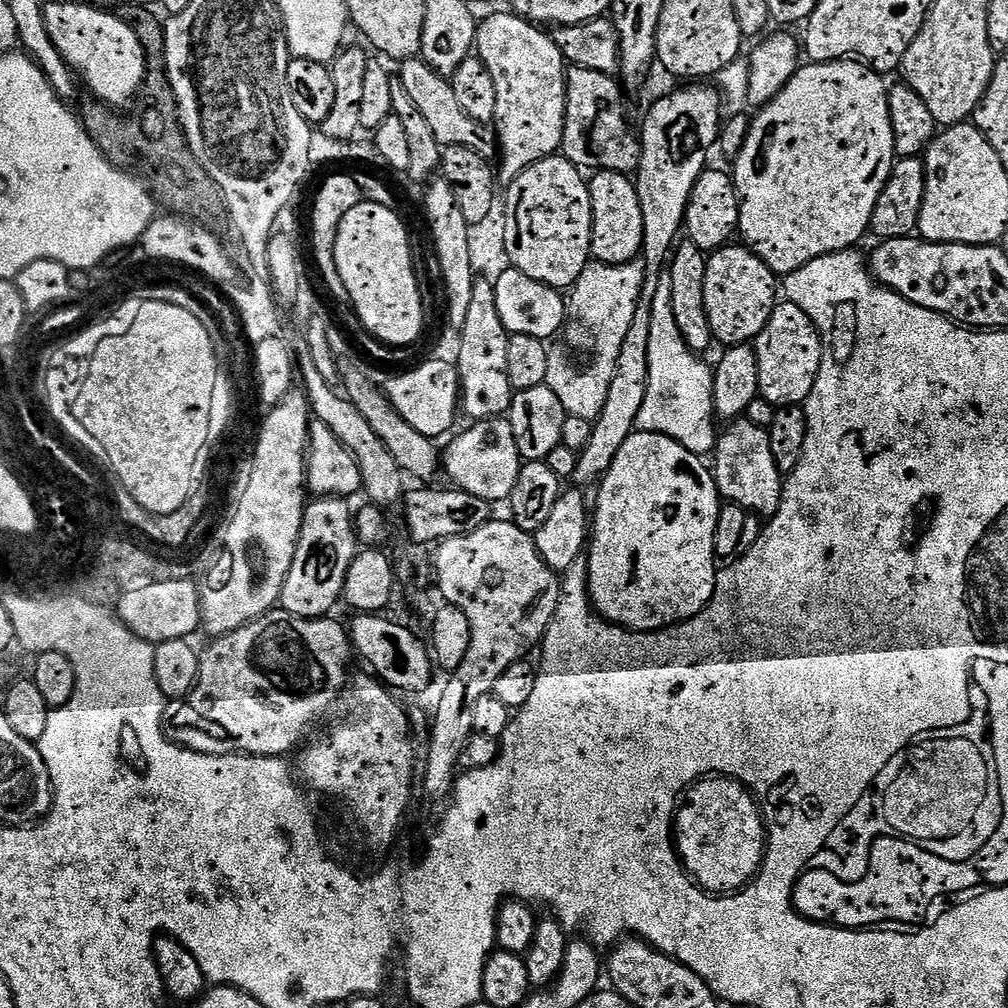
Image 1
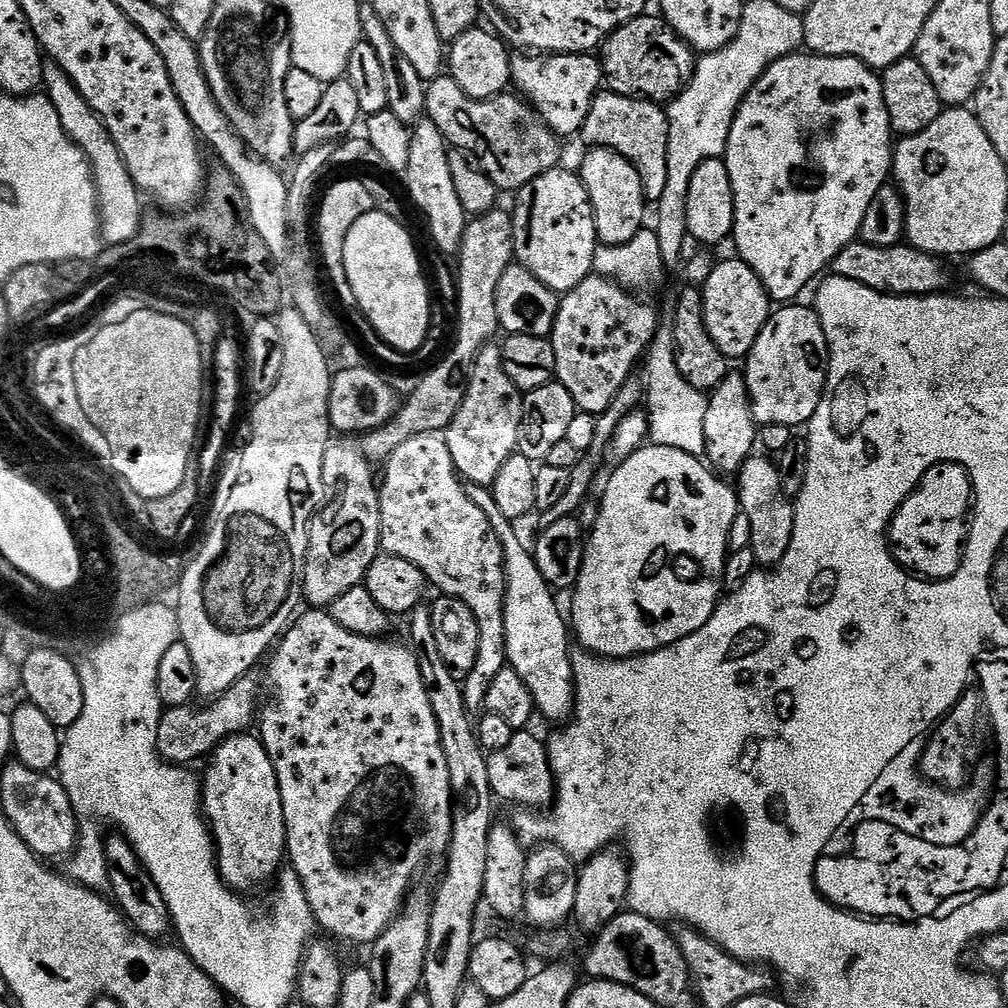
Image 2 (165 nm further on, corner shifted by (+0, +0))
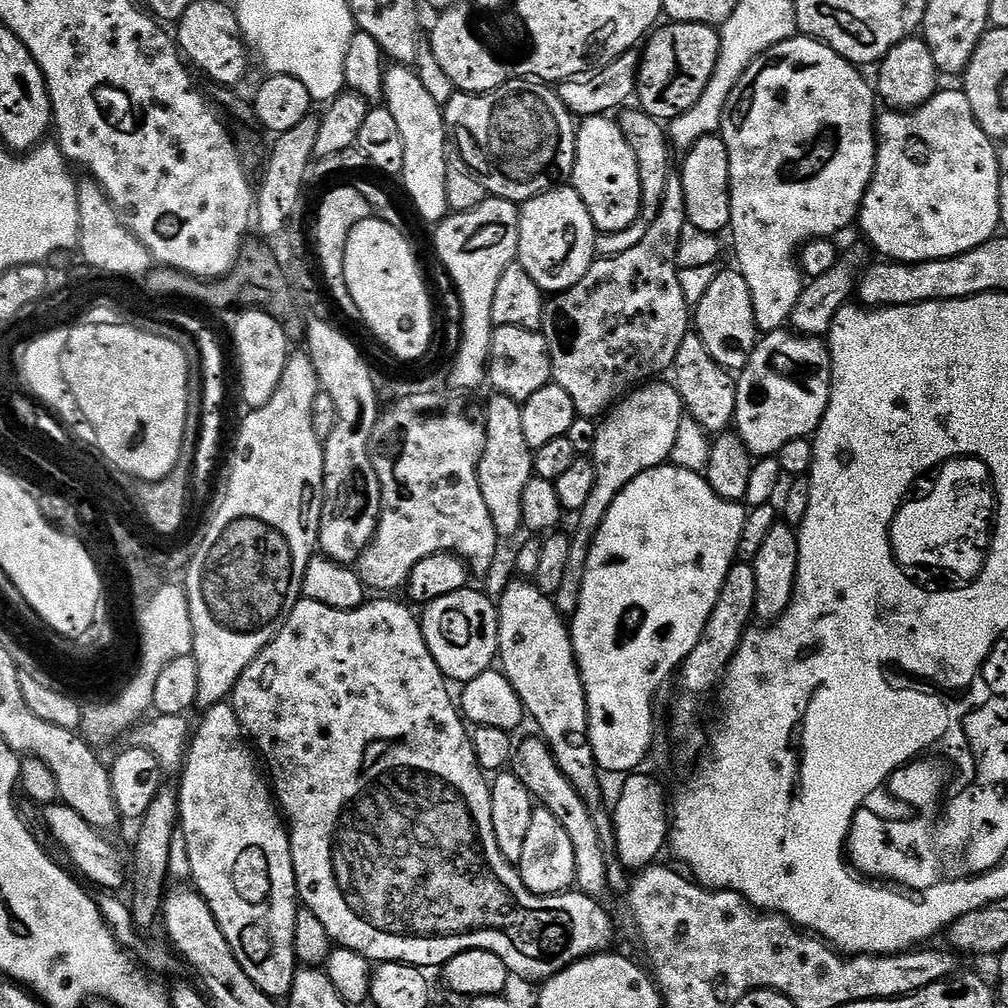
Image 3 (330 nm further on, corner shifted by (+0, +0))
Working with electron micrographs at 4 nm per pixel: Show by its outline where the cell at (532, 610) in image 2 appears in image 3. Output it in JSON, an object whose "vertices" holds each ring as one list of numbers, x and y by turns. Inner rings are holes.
{"vertices":[[514,578,497,601,501,671,518,691,527,715,536,722,541,739,552,752,567,780,578,790,597,830,612,827,612,815,604,810,599,769,590,746,588,707,581,684,571,631,558,612,553,599,531,581]]}

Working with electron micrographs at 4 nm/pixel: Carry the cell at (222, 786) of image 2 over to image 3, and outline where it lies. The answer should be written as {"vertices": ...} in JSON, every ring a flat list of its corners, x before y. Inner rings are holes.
{"vertices":[[231,703,215,704,201,716,204,717,201,718,200,725,197,728,195,725,191,733,183,772,178,777,178,832,180,836,184,835,182,843,190,862,190,880,200,897,210,906,226,942,230,942,230,950,234,950,234,958,238,958,238,966,246,970,246,978,250,978,250,982,254,982,262,994,284,998,292,989,298,967,294,950,294,918,298,893,292,842,285,821,278,811,273,789,262,775,261,765]]}

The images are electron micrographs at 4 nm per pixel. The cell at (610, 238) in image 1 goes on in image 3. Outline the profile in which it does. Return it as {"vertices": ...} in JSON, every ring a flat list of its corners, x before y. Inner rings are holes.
{"vertices":[[611,115,586,116,579,121,576,129,576,157,570,184,582,198,586,210,590,210,590,218,601,233,624,230,626,226,641,219,638,162,634,158,634,150,630,150,630,144,622,134,619,123]]}

